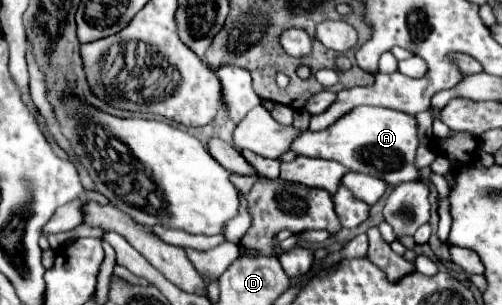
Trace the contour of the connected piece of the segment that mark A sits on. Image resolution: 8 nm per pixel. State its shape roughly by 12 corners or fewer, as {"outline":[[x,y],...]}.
{"outline":[[358,106],[292,150],[390,186],[420,178],[418,122]]}

